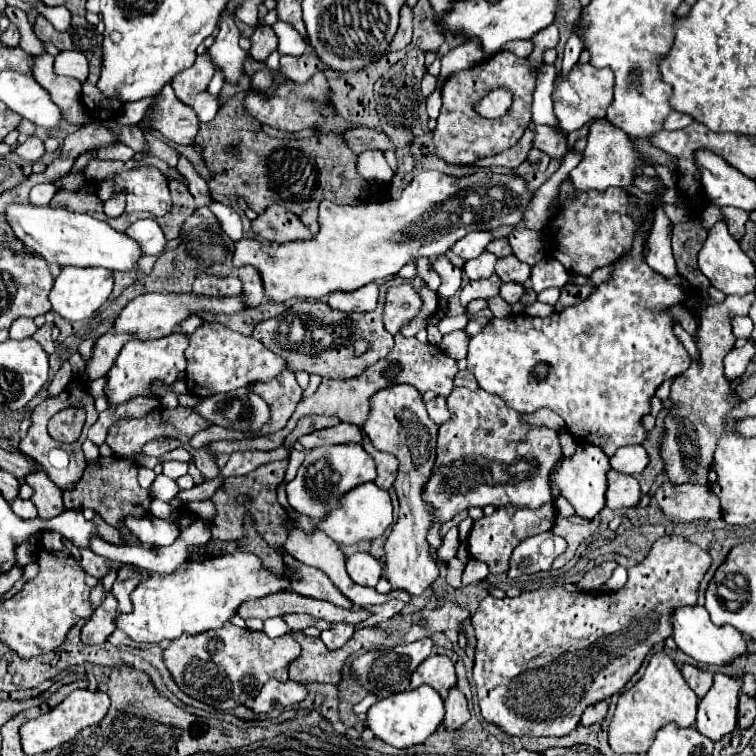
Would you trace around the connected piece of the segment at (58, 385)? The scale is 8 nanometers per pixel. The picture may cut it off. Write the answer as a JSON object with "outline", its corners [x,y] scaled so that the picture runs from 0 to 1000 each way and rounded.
{"outline":[[[87,478],[87,480],[82,480],[82,485],[77,488],[77,493],[71,496],[71,501],[69,501],[69,507],[66,507],[66,512],[63,512],[63,520],[66,522],[77,522],[93,504],[95,504],[95,488],[93,488],[93,480]]]}

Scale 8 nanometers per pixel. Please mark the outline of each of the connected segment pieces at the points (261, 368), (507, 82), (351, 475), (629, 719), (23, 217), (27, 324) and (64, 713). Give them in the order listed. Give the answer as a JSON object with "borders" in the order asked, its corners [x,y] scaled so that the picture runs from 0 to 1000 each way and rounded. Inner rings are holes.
{"borders":[[[[286,425],[270,427],[251,443],[246,475],[249,475],[246,488],[249,517],[259,525],[278,525],[286,520],[310,517],[336,504],[357,504],[378,485],[378,478],[373,472],[354,464],[344,451],[336,451],[336,446],[317,443]]],[[[661,67],[648,78],[632,83],[632,89],[622,89],[595,99],[585,115],[585,144],[579,155],[579,165],[571,173],[577,205],[595,218],[624,218],[632,210],[659,205],[675,194],[680,194],[704,157],[704,126],[709,112],[709,89],[696,75],[685,75],[675,67]],[[669,115],[677,123],[675,149],[659,157],[632,155],[627,149],[627,139],[648,123],[648,118]]],[[[458,586],[458,589],[426,589],[421,594],[407,597],[402,612],[394,620],[394,628],[381,639],[378,655],[381,665],[389,668],[394,679],[407,681],[410,687],[426,687],[442,668],[447,668],[447,660],[463,649],[466,644],[495,636],[497,634],[497,618],[492,604],[481,597],[474,586]]],[[[870,861],[862,866],[852,896],[833,914],[820,919],[812,951],[804,964],[804,983],[812,996],[852,999],[860,991],[870,964],[876,964],[886,954],[894,954],[899,962],[918,959],[921,935],[923,922],[915,917],[913,906],[907,906],[907,898],[902,896],[894,877],[878,861]]],[[[42,269],[13,271],[8,292],[16,298],[21,313],[40,327],[45,335],[58,340],[63,348],[101,351],[101,353],[140,353],[146,358],[175,358],[180,356],[188,327],[161,306],[148,303],[140,292],[130,292],[119,284],[95,282],[82,274],[48,274]]],[[[26,419],[24,425],[19,425],[19,430],[13,433],[13,448],[34,448],[34,446],[42,446],[45,438],[48,438],[48,427],[42,422],[34,422],[34,419]]],[[[101,911],[95,914],[79,933],[74,933],[71,938],[61,940],[58,946],[34,954],[26,962],[26,975],[29,975],[29,991],[34,999],[50,999],[58,996],[63,991],[71,991],[93,978],[98,978],[111,962],[127,959],[138,951],[140,940],[146,935],[146,922],[135,914],[119,914],[119,911]]]]}

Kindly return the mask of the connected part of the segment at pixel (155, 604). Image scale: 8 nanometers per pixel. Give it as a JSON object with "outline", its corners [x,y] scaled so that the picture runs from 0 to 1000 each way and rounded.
{"outline":[[[299,731],[270,742],[246,742],[222,761],[196,758],[175,782],[177,806],[172,811],[159,811],[153,816],[153,829],[183,851],[235,845],[241,837],[259,840],[294,829],[312,811],[317,798],[378,779],[384,779],[384,755],[378,753],[376,763],[365,763],[352,755],[333,731]]]}

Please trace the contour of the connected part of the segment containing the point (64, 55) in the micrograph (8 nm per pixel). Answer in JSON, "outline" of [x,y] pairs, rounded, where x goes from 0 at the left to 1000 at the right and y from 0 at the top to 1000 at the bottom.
{"outline":[[[82,67],[71,75],[71,94],[77,99],[93,99],[103,107],[114,107],[116,102],[116,81],[103,67]]]}

